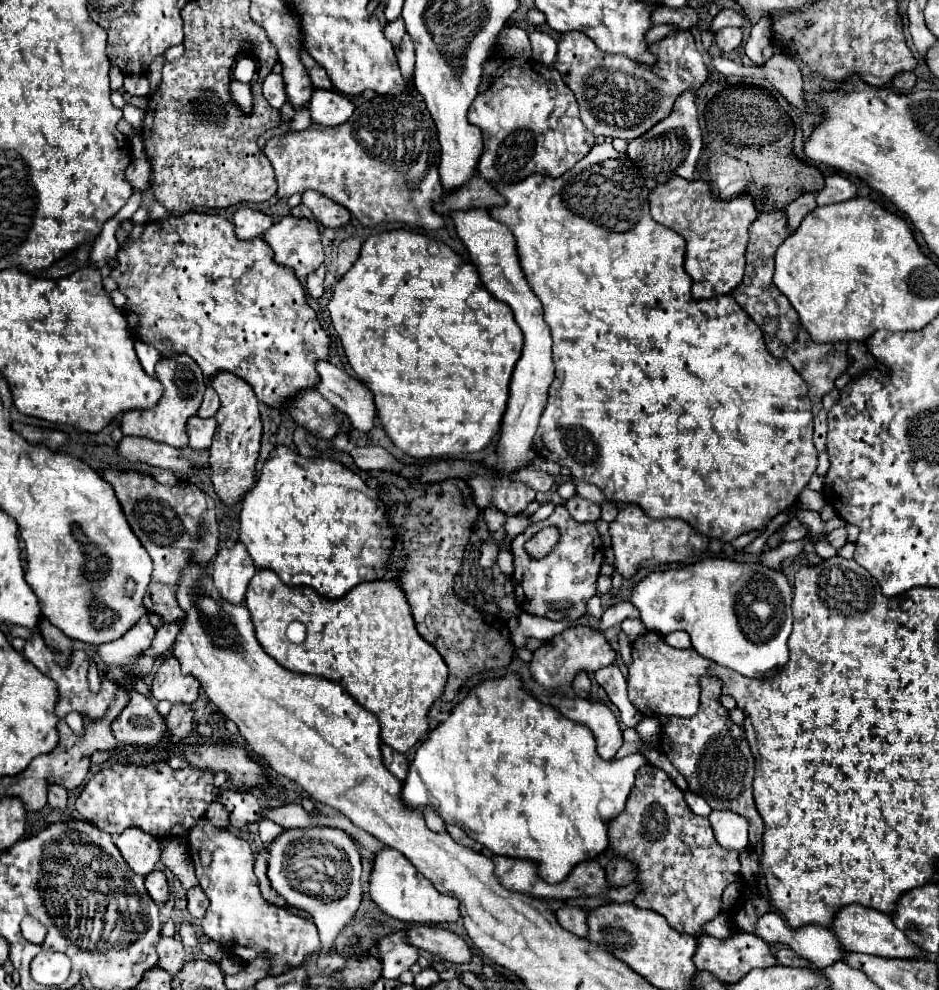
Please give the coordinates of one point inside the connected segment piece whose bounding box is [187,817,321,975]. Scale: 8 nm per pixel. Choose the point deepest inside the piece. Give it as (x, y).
(239, 919)

